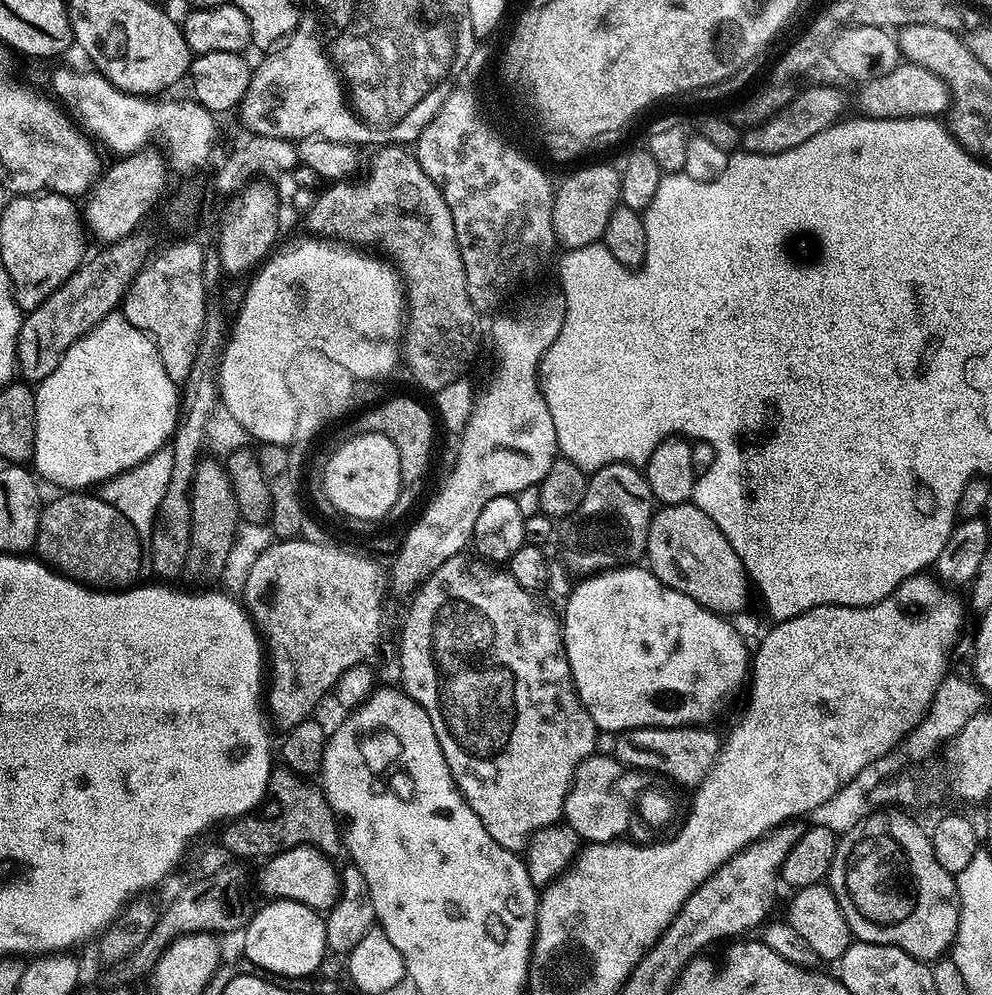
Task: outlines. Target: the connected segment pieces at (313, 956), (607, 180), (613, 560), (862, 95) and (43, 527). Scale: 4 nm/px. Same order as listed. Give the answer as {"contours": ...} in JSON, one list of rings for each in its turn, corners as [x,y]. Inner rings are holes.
{"contours":[[[[272,898],[267,903],[265,908],[260,908],[257,912],[255,909],[251,913],[243,929],[242,956],[255,964],[261,973],[273,977],[310,975],[326,957],[330,929],[325,917],[310,906],[302,906],[302,902]]],[[[592,164],[589,168],[570,173],[561,184],[555,185],[552,198],[552,221],[557,241],[568,250],[603,241],[606,222],[610,222],[610,214],[614,214],[620,203],[619,167]]],[[[622,463],[599,468],[588,476],[588,489],[586,498],[582,498],[582,506],[567,516],[565,524],[568,525],[564,533],[559,533],[565,566],[587,578],[643,561],[648,550],[653,511],[654,497],[639,467]]],[[[901,62],[890,74],[882,78],[874,78],[863,85],[856,100],[865,117],[874,120],[909,120],[910,118],[940,118],[948,111],[950,97],[948,88],[930,70],[922,70],[922,66]]],[[[68,490],[56,495],[60,496],[41,507],[35,555],[53,571],[86,586],[118,590],[131,585],[146,557],[130,521],[91,491]]]]}

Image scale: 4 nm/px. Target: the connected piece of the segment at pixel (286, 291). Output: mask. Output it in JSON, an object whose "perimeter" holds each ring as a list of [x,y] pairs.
{"perimeter":[[[326,238],[311,239],[304,240],[301,244],[286,249],[285,252],[277,251],[251,277],[253,280],[249,282],[248,293],[245,294],[244,301],[240,304],[240,313],[236,316],[236,325],[234,323],[231,325],[230,335],[227,337],[220,358],[218,389],[222,408],[238,420],[253,441],[256,439],[256,442],[260,444],[283,444],[288,446],[288,432],[292,432],[292,400],[284,400],[284,388],[280,388],[280,364],[284,364],[284,352],[292,352],[292,348],[300,348],[300,344],[316,344],[316,348],[328,348],[328,352],[332,352],[332,356],[337,355],[346,359],[349,368],[352,368],[352,372],[360,372],[360,382],[370,382],[370,380],[378,379],[379,376],[386,375],[387,372],[394,371],[396,360],[398,364],[402,356],[402,311],[406,304],[402,297],[402,282],[392,266],[389,263],[383,262],[384,264],[382,264],[375,260],[375,258],[378,258],[367,251],[355,250],[353,247],[331,242]]]}

